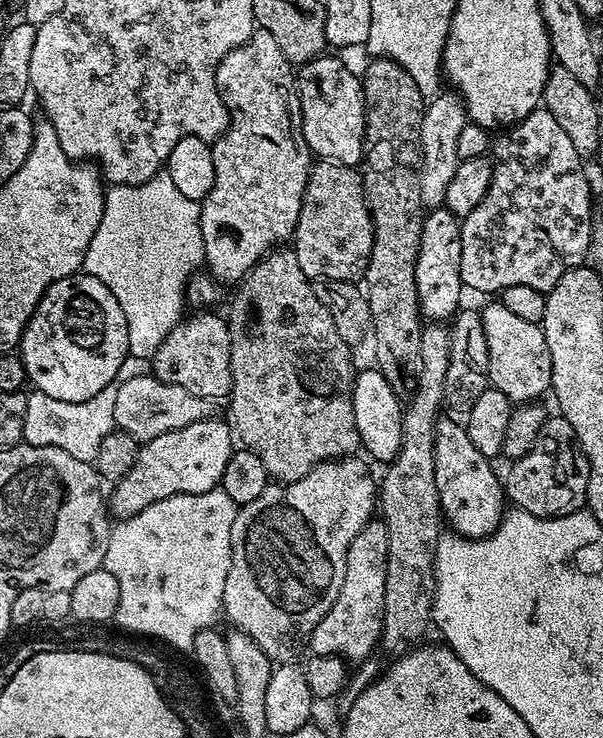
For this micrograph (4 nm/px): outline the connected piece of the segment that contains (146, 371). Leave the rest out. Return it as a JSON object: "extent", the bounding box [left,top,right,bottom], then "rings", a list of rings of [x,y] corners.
{"extent":[23,356,152,461],"rings":[[[127,356],[118,366],[118,374],[114,374],[111,384],[102,386],[94,398],[86,398],[86,402],[58,402],[58,398],[50,398],[50,394],[32,390],[27,393],[26,418],[24,419],[23,443],[34,446],[54,446],[58,450],[66,450],[66,454],[74,454],[74,458],[95,461],[98,446],[102,446],[102,438],[116,428],[114,422],[114,398],[118,395],[118,384],[131,382],[139,376],[152,375],[152,361],[146,358]]]}

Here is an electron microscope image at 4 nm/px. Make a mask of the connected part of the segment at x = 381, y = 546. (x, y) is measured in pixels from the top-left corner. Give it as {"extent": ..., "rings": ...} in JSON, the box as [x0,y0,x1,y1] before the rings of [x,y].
{"extent":[310,518,387,662],"rings":[[[373,518],[360,531],[358,538],[350,542],[350,550],[346,554],[346,574],[342,578],[342,590],[338,590],[338,598],[334,598],[334,606],[326,610],[322,622],[314,626],[310,648],[317,656],[341,656],[346,662],[364,662],[372,656],[371,652],[381,643],[383,630],[383,595],[386,593],[387,568],[387,526],[384,520]]]}

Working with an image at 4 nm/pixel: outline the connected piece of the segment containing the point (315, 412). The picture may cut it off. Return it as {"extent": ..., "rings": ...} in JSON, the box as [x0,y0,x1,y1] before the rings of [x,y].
{"extent":[226,250,360,482],"rings":[[[284,250],[269,251],[267,256],[252,267],[246,273],[243,280],[239,281],[236,297],[232,300],[232,309],[226,312],[228,333],[230,334],[230,370],[232,371],[232,420],[231,427],[238,437],[239,443],[250,449],[258,458],[262,458],[262,466],[266,466],[269,477],[276,482],[291,482],[310,474],[320,464],[328,460],[339,460],[353,455],[360,448],[358,438],[358,426],[354,426],[354,406],[352,405],[352,382],[354,379],[354,367],[352,368],[352,356],[350,345],[338,338],[338,330],[334,330],[334,318],[330,318],[330,310],[318,302],[313,281],[306,274],[302,274],[302,266],[298,266],[298,258],[295,251],[280,252]]]}

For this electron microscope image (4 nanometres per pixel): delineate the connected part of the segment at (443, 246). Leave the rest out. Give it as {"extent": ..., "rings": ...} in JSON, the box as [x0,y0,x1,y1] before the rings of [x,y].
{"extent":[414,206,462,321],"rings":[[[443,206],[431,209],[424,217],[418,258],[414,266],[414,282],[418,290],[420,315],[425,321],[451,321],[461,307],[462,230],[460,221],[461,217]]]}

